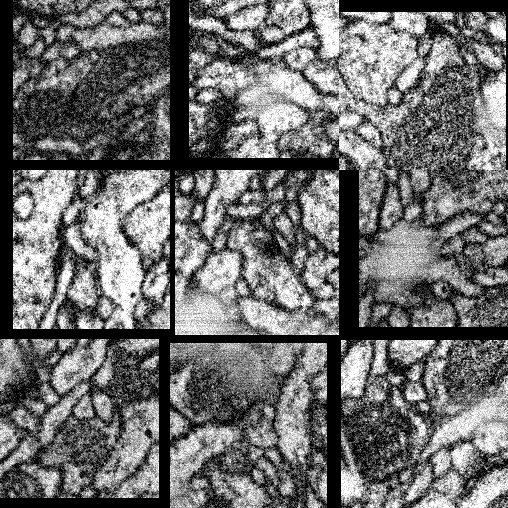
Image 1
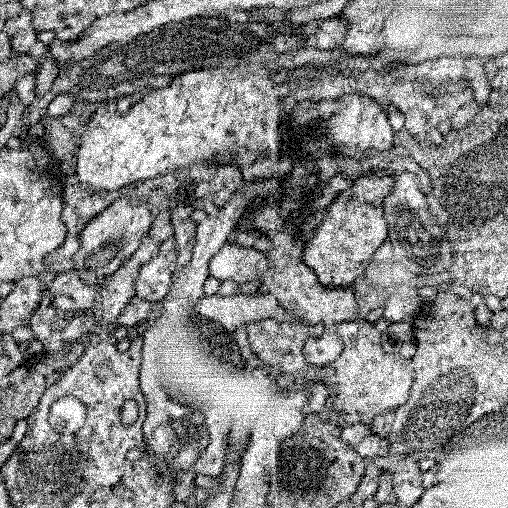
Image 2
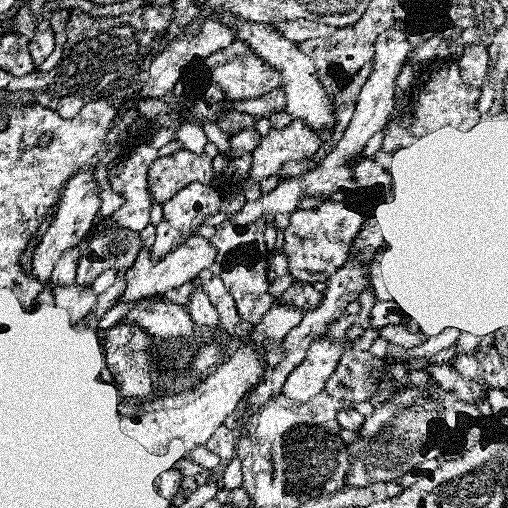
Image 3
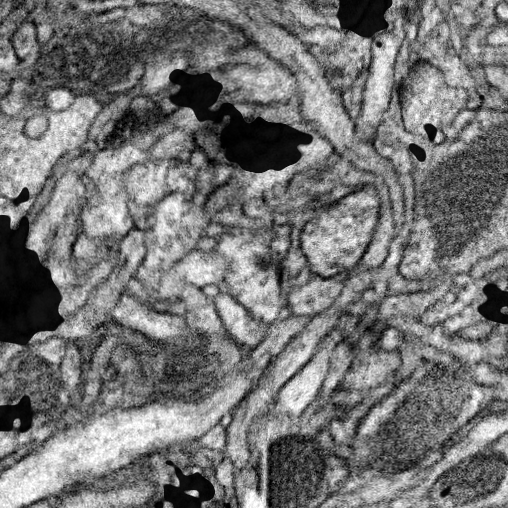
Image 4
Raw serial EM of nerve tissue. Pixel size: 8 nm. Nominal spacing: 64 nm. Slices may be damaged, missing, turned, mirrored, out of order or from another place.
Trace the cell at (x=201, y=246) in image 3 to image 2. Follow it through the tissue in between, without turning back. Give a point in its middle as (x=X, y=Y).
(x=238, y=264)

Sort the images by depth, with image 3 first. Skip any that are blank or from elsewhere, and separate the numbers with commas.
3, 4, 1, 2

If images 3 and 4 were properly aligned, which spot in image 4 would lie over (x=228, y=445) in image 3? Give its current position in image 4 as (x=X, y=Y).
(x=221, y=443)

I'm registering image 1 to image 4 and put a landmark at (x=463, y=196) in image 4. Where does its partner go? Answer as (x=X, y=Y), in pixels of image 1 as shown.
(x=436, y=157)

